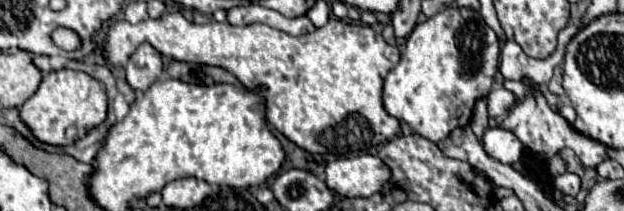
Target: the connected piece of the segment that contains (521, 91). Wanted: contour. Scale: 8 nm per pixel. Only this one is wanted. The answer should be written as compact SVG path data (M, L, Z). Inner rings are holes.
M504 80L504 88L508 88L510 92L514 92L514 96L518 100L524 100L526 96L530 96L534 92L534 88L528 86L526 82L512 82L512 80Z

